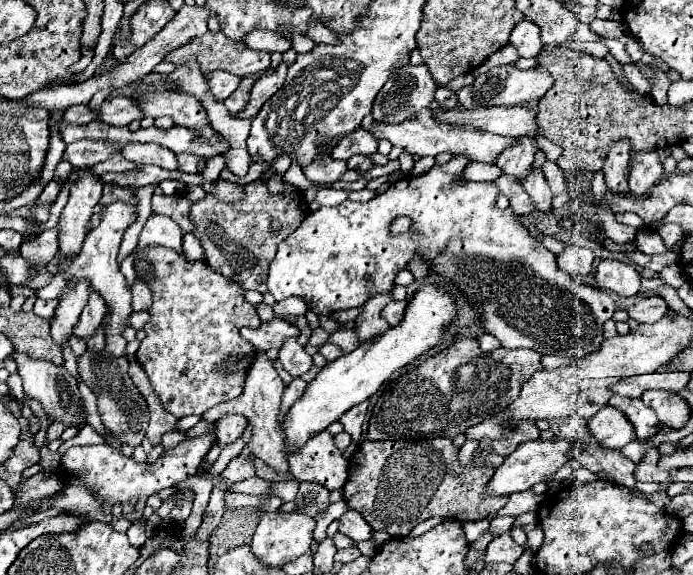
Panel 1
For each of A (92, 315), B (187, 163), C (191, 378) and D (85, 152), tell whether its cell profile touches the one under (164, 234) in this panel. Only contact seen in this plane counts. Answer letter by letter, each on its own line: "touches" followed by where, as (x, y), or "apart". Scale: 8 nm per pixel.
A: apart
B: apart
C: touches (161, 245)
D: apart

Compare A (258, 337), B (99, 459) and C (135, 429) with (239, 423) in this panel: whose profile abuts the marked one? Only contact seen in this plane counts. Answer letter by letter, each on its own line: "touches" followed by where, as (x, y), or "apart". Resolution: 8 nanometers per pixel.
A: apart
B: touches (215, 433)
C: apart

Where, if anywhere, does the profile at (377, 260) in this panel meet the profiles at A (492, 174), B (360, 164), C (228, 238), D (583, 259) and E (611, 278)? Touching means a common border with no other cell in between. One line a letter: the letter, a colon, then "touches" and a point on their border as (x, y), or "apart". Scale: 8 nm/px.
A: touches (473, 181)
B: apart
C: touches (276, 250)
D: touches (565, 271)
E: touches (601, 288)

